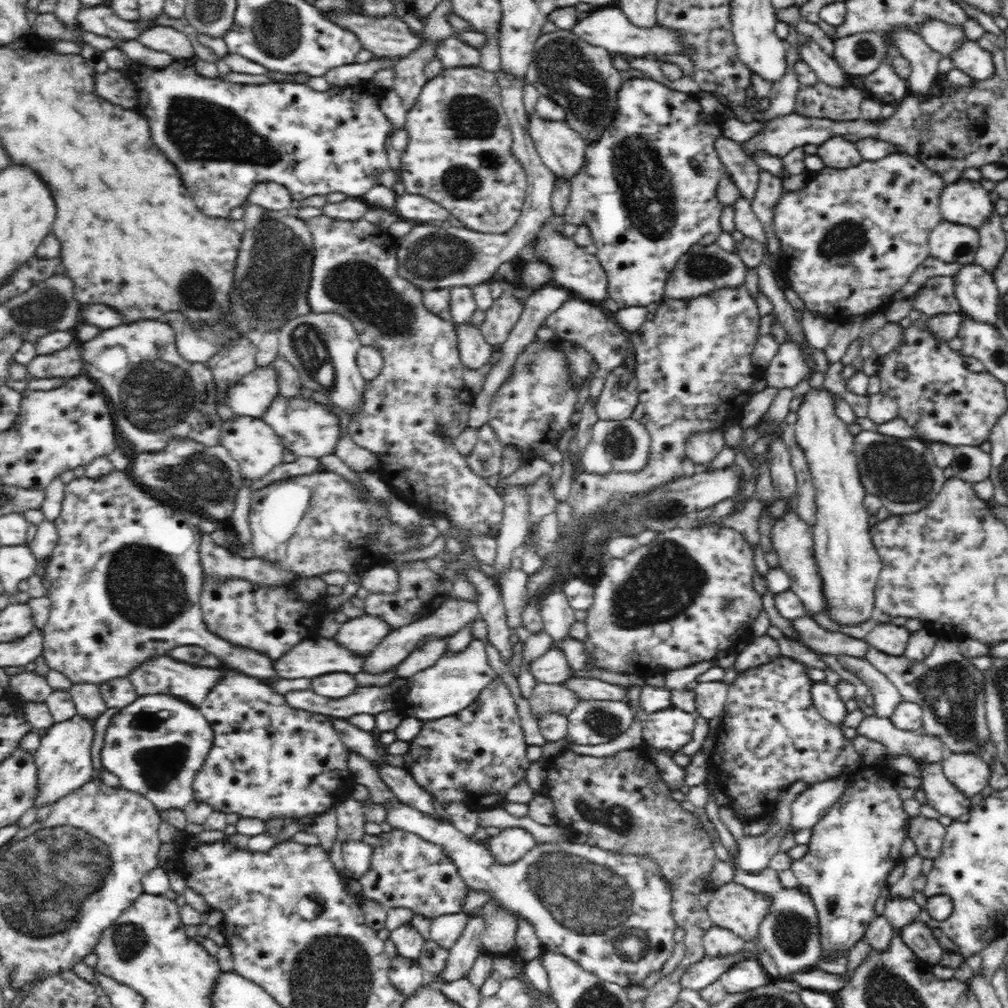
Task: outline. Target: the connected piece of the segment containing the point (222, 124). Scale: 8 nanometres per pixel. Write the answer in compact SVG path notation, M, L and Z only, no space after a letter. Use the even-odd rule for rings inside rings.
M174 56L172 64L168 68L154 69L148 66L138 68L138 74L134 74L134 66L128 75L131 82L136 86L138 92L139 104L135 111L144 117L149 124L150 134L154 144L168 156L168 160L178 168L185 188L188 188L194 205L206 216L212 218L229 219L229 215L234 208L246 204L249 198L249 192L256 183L264 181L274 181L286 186L290 191L293 200L304 201L310 196L324 196L330 192L342 192L350 198L360 198L366 194L370 188L378 185L378 177L382 171L389 169L388 154L386 150L386 140L392 137L395 132L395 126L391 120L382 112L381 106L378 106L380 96L385 94L385 88L382 86L372 86L368 84L358 84L358 86L346 86L346 88L332 88L328 92L316 92L307 84L292 84L291 82L272 82L272 84L235 84L234 82L222 81L220 78L203 78L196 73L194 66L191 66L190 59L180 59Z

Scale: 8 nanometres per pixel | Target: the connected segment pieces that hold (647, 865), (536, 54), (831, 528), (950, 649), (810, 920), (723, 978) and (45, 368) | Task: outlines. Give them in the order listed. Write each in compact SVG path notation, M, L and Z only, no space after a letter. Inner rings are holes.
M398 799L388 800L388 802L384 804L384 807L385 812L387 812L385 814L385 821L388 822L391 827L420 836L421 839L427 840L428 842L443 848L444 854L452 859L461 878L470 889L488 891L494 900L498 901L512 914L522 915L524 919L528 919L528 921L534 925L536 937L538 937L538 940L542 943L543 949L548 947L548 949L556 951L556 953L562 953L562 955L570 957L570 959L580 964L582 969L594 973L598 979L614 982L622 987L641 984L649 974L661 970L666 960L668 960L672 955L672 952L674 952L674 947L676 946L676 942L674 941L674 930L676 930L677 924L671 909L672 891L668 881L664 879L664 875L660 873L658 863L656 863L650 855L616 853L614 851L604 850L599 845L588 842L584 844L573 843L572 841L557 843L544 842L531 848L522 858L520 858L520 860L516 860L516 862L512 862L512 864L499 864L496 863L495 860L493 860L493 856L489 854L489 848L484 847L484 845L479 844L476 841L472 841L468 836L459 832L451 822L446 822L436 816L420 812L418 809L415 809Z
M562 29L538 37L525 78L525 83L534 85L540 96L564 108L564 122L588 143L612 128L619 110L617 101L623 82L620 70L612 63L611 53L585 42L571 30Z
M812 388L800 408L798 420L791 426L793 440L804 451L809 474L815 487L818 506L813 527L813 554L823 578L827 612L840 625L854 625L877 615L874 588L880 576L880 556L869 536L869 512L863 505L867 493L861 483L855 453L855 436L835 412L832 391Z
M938 642L932 652L921 661L912 661L906 655L892 656L876 647L869 645L865 658L877 671L888 677L894 687L900 692L902 701L916 703L921 706L921 732L930 736L937 736L945 746L947 752L974 753L990 741L990 729L986 722L986 707L984 696L983 670L978 670L968 657L964 657L956 642Z
M770 866L763 868L759 873L748 873L736 867L733 881L769 898L771 903L764 918L759 922L757 938L774 960L782 978L816 968L822 955L822 943L820 943L818 913L812 897L802 888L782 886L778 871Z
M742 959L719 976L719 981L730 994L770 985L772 977L764 970L758 959Z
M76 340L54 354L34 357L27 365L34 378L72 378L84 373L81 342Z

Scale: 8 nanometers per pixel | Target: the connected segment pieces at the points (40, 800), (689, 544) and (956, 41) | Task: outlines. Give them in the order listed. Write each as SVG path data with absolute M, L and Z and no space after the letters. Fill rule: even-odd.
M72 715L69 719L54 722L41 737L40 746L33 753L38 767L38 796L34 802L36 809L45 804L54 804L69 792L78 790L87 782L96 778L92 767L92 740L94 740L94 721L84 716Z
M719 523L703 525L701 527L671 528L660 531L647 546L639 545L633 552L624 558L612 558L602 566L602 576L594 582L595 599L588 610L588 617L584 620L588 628L588 638L582 640L584 650L588 653L587 662L593 668L603 668L610 672L622 674L637 674L648 678L653 674L665 675L670 670L692 665L702 660L713 660L718 652L737 644L744 631L749 630L751 621L758 618L763 611L762 595L753 588L753 575L755 572L754 552L742 533L732 528L720 526Z
M924 20L923 28L918 32L924 42L938 51L941 57L948 57L957 49L966 36L961 26L945 24L941 20Z

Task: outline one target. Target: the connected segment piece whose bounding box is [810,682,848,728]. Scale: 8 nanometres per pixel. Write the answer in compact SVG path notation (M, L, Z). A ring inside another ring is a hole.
M814 682L810 688L810 695L812 695L812 701L818 712L826 720L841 728L841 722L848 710L835 688L828 685L827 682L822 684Z

